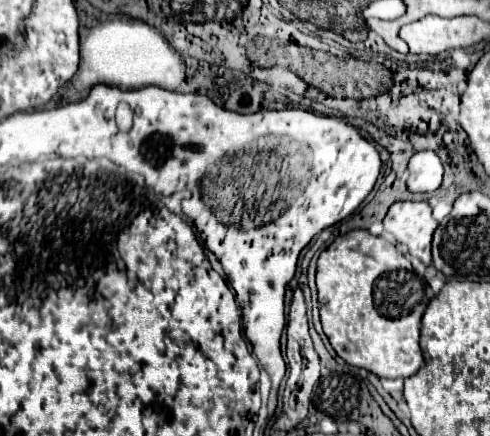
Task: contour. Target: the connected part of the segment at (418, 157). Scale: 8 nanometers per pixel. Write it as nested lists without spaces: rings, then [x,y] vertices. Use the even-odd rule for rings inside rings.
[[[418,151],[408,161],[408,191],[428,193],[436,191],[442,181],[442,163],[434,151]]]

